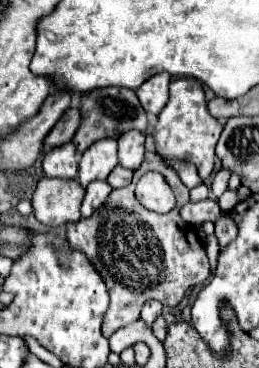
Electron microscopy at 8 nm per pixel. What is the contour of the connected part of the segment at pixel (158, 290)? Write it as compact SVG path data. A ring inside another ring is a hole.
M145 153L141 167L133 173L131 185L113 189L101 209L91 217L81 217L67 225L67 241L71 249L81 249L93 267L103 277L111 305L103 317L103 337L111 337L119 327L125 327L139 319L141 307L147 299L157 299L167 307L177 307L185 293L201 285L209 277L209 259L203 247L197 247L197 261L193 261L193 249L187 243L185 231L179 227L179 207L189 201L189 189L181 183L179 175L169 169L157 153ZM147 171L165 175L169 187L177 197L177 207L171 213L153 213L135 199L135 185Z

